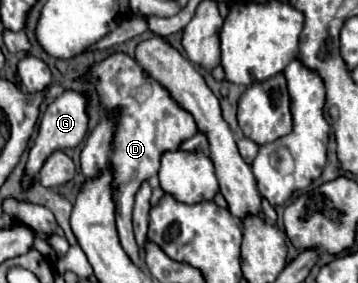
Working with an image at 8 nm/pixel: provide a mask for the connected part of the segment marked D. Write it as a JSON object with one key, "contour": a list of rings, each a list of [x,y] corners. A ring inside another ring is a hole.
{"contour":[[[124,53],[110,55],[106,61],[98,63],[90,75],[98,85],[98,91],[102,95],[102,105],[106,109],[120,105],[120,109],[122,109],[120,127],[118,127],[116,139],[114,139],[114,151],[110,155],[110,161],[114,165],[114,187],[116,187],[116,191],[114,191],[116,227],[118,227],[118,237],[120,237],[120,243],[122,243],[122,249],[126,251],[126,255],[132,259],[132,263],[136,263],[138,267],[144,267],[138,247],[136,247],[134,231],[132,231],[134,195],[142,181],[146,181],[158,173],[162,153],[166,149],[168,151],[178,149],[180,143],[184,143],[186,139],[190,139],[192,135],[198,133],[198,127],[196,127],[196,121],[192,119],[192,113],[184,111],[172,99],[168,89],[162,87],[160,83],[156,83],[154,79],[148,79],[150,91],[146,95],[142,69],[138,67],[138,63],[132,57],[128,57]]]}

